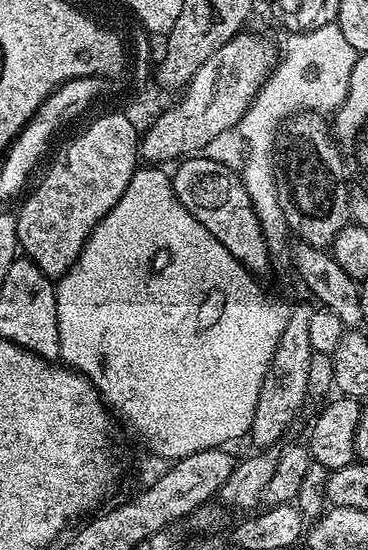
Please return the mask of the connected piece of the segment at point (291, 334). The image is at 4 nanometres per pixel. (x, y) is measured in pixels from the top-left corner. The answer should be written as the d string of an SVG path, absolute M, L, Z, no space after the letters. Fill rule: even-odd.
M305 297L288 310L284 333L278 341L277 352L262 382L261 393L258 394L257 409L251 422L249 440L257 449L269 449L284 435L294 421L304 401L308 400L308 383L310 362L314 355L310 342L310 321L317 310L314 300Z

